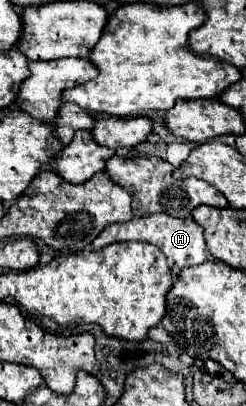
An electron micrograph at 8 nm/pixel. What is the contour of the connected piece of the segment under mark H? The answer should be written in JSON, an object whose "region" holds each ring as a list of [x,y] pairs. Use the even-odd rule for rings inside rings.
{"region":[[[154,213],[154,215],[142,215],[142,217],[134,217],[128,223],[114,223],[108,225],[92,243],[92,247],[98,251],[106,245],[112,243],[120,243],[120,241],[146,241],[150,245],[156,245],[170,261],[174,261],[180,269],[184,267],[192,267],[192,265],[200,265],[208,259],[206,255],[206,241],[204,241],[204,231],[198,223],[194,223],[192,219],[176,219],[172,215],[166,213]]]}

